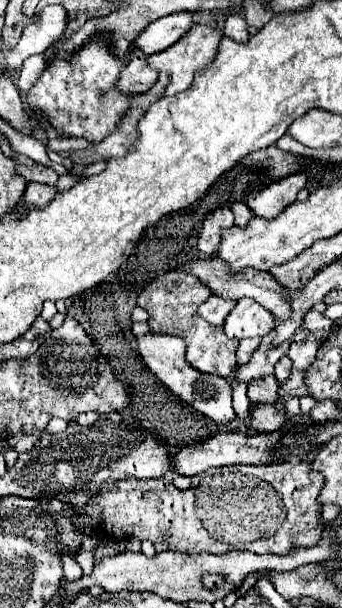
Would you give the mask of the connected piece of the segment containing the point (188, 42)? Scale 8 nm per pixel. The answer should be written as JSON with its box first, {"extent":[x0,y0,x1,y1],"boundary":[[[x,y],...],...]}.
{"extent":[149,24,221,96],"boundary":[[[197,24],[193,26],[185,38],[181,38],[179,42],[175,42],[173,46],[169,46],[167,50],[163,52],[157,52],[153,56],[149,56],[149,62],[151,66],[155,66],[155,70],[159,72],[167,72],[171,74],[171,82],[165,90],[163,96],[173,96],[177,92],[183,92],[191,80],[193,80],[193,74],[195,72],[203,72],[207,70],[207,66],[211,66],[215,54],[217,54],[217,48],[219,48],[219,42],[221,42],[221,32],[217,32],[215,28],[211,26],[205,26],[205,24]]]}

